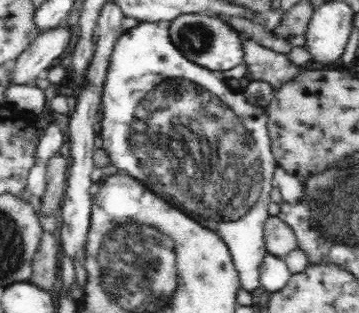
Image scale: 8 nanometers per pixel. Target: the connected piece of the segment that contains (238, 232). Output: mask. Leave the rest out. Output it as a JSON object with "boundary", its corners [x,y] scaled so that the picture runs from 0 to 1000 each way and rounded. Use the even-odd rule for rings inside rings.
{"boundary":[[[423,70],[382,77],[379,89],[354,96],[329,118],[323,141],[318,141],[312,173],[306,173],[301,227],[287,268],[281,316],[287,364],[281,431],[290,450],[281,473],[287,473],[309,505],[306,524],[323,530],[331,550],[359,556],[365,565],[396,575],[396,581],[418,581],[418,569],[429,569],[429,581],[440,581],[435,601],[440,601],[446,613],[457,613],[457,633],[462,633],[462,645],[474,645],[474,658],[485,658],[485,665],[496,665],[496,671],[507,671],[507,677],[552,684],[552,690],[563,690],[568,703],[591,703],[596,716],[568,709],[563,719],[579,722],[593,738],[602,738],[618,770],[630,776],[652,850],[663,866],[669,901],[674,901],[674,920],[716,939],[727,917],[721,850],[747,808],[735,767],[735,712],[752,690],[747,674],[752,649],[758,649],[755,617],[763,601],[760,569],[766,543],[774,537],[772,511],[763,508],[760,482],[755,479],[755,444],[744,415],[738,345],[696,332],[674,288],[669,288],[669,294],[652,294],[652,288],[635,281],[630,256],[607,256],[607,249],[596,243],[591,224],[577,224],[563,211],[552,211],[552,204],[540,204],[540,198],[529,198],[529,192],[518,192],[518,185],[507,179],[507,166],[490,160],[479,125],[468,115],[468,96],[462,96],[462,89],[446,89],[440,77],[423,77]],[[451,249],[518,249],[518,256],[535,256],[535,262],[557,268],[557,281],[585,288],[591,300],[479,300],[479,288],[462,288],[462,281],[457,281],[462,262],[457,262],[457,268],[440,268],[440,262],[451,262]]]}

